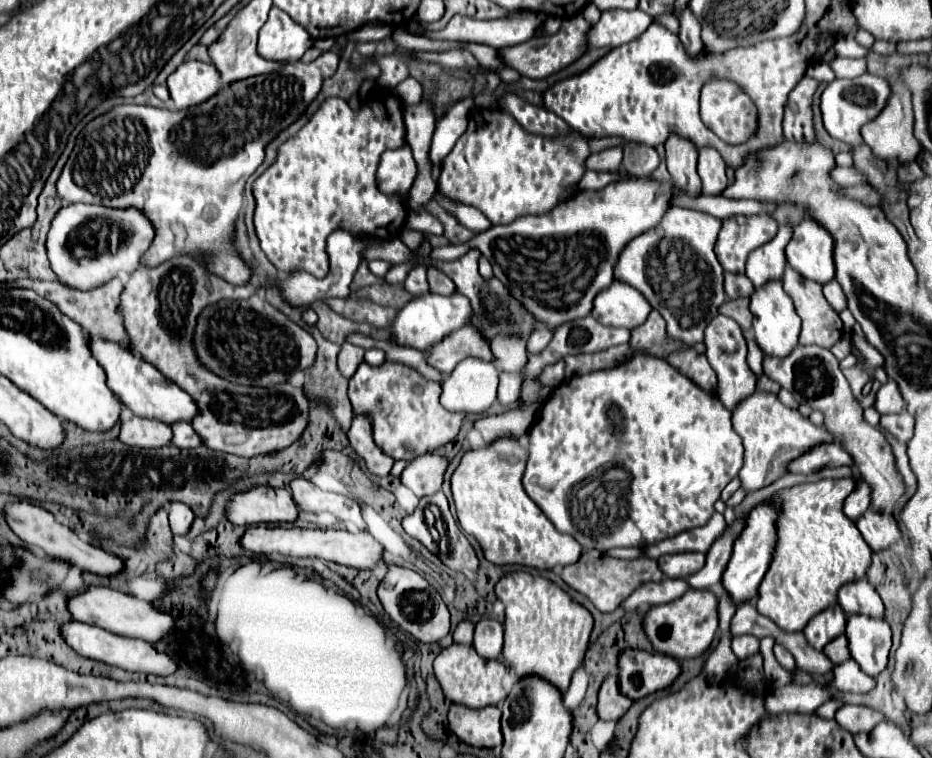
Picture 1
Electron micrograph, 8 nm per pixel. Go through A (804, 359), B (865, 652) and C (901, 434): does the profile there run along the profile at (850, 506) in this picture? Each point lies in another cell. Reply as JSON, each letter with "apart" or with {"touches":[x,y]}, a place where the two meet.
{"A":{"touches":[868,484]},"B":"apart","C":"apart"}

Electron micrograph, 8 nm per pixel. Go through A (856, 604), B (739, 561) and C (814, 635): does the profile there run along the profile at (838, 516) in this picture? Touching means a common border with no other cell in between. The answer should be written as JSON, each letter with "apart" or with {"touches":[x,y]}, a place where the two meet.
{"A":{"touches":[845,584]},"B":{"touches":[773,550]},"C":{"touches":[816,614]}}

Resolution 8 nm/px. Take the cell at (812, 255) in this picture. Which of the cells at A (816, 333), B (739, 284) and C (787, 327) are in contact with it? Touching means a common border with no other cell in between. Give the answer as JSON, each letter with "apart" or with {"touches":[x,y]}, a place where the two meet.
{"A":{"touches":[803,276]},"B":"apart","C":"apart"}

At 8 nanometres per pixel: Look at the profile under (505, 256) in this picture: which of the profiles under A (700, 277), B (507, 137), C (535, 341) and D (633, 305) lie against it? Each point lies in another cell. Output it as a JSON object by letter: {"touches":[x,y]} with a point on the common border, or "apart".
{"A":{"touches":[633,238]},"B":{"touches":[527,215]},"C":{"touches":[546,326]},"D":{"touches":[597,294]}}

